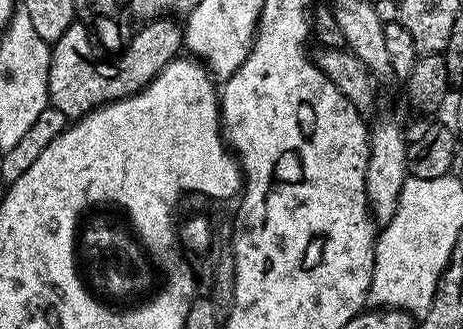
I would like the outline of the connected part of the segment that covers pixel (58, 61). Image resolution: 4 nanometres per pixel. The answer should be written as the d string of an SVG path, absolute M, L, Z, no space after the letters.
M160 16L138 27L130 35L131 43L122 47L123 55L106 62L95 51L95 42L87 31L88 23L77 20L65 28L65 36L51 46L51 67L47 97L69 120L78 120L109 102L119 102L152 82L184 49L184 27L171 16Z

